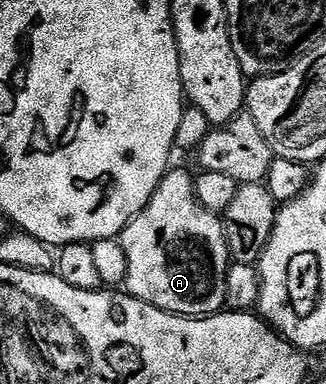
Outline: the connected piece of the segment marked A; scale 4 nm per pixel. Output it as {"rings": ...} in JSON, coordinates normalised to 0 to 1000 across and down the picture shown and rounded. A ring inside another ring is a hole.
{"rings":[[[540,438],[518,440],[500,469],[485,479],[472,510],[460,510],[448,542],[436,542],[436,552],[423,552],[423,563],[411,563],[411,573],[399,573],[399,583],[387,583],[387,594],[368,609],[362,628],[374,656],[387,656],[393,716],[380,732],[380,745],[387,747],[390,763],[402,766],[405,773],[436,781],[472,802],[512,807],[518,818],[561,818],[567,828],[635,828],[638,820],[672,818],[690,805],[693,729],[699,727],[699,698],[706,690],[693,604],[687,602],[678,560],[647,557],[632,542],[620,542],[620,531],[601,516],[601,479],[586,451],[577,456],[564,443],[540,443]]]}

